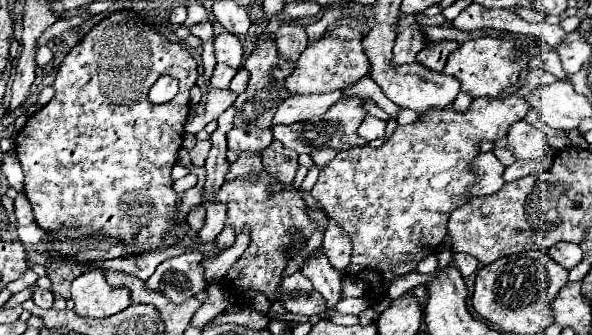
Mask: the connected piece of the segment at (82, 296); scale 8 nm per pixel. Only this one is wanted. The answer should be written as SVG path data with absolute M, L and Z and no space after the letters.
M97 269L79 275L71 283L71 299L75 301L77 315L95 319L111 317L131 305L129 291L111 287Z

